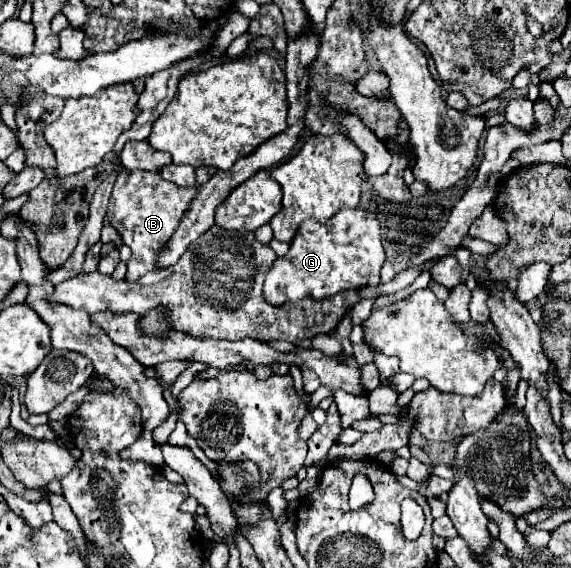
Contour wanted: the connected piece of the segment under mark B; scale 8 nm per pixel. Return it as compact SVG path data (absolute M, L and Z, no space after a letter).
M124 168L118 174L106 218L110 220L112 228L116 228L116 232L122 236L122 242L132 250L132 258L128 262L128 274L126 274L128 282L138 282L146 272L158 268L156 266L158 256L166 248L168 240L174 236L176 228L186 216L196 194L198 194L198 186L192 188L176 186L174 182L164 180L158 172Z

